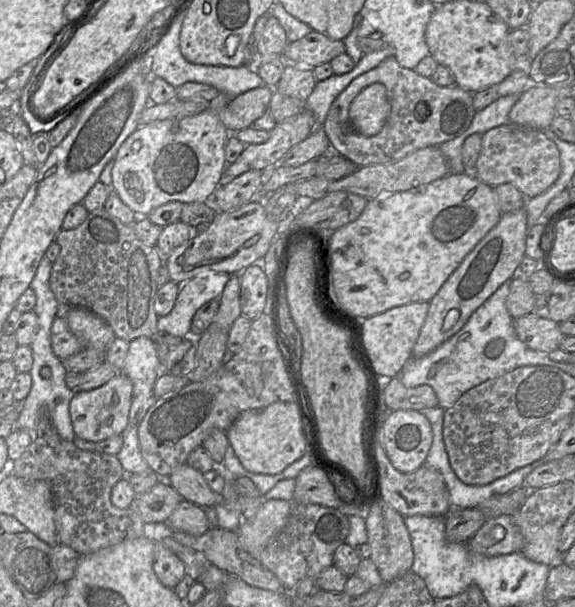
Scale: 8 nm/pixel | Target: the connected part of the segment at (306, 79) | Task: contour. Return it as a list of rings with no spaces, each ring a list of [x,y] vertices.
[[[287,63],[279,83],[273,89],[306,102],[316,84],[313,68]]]

